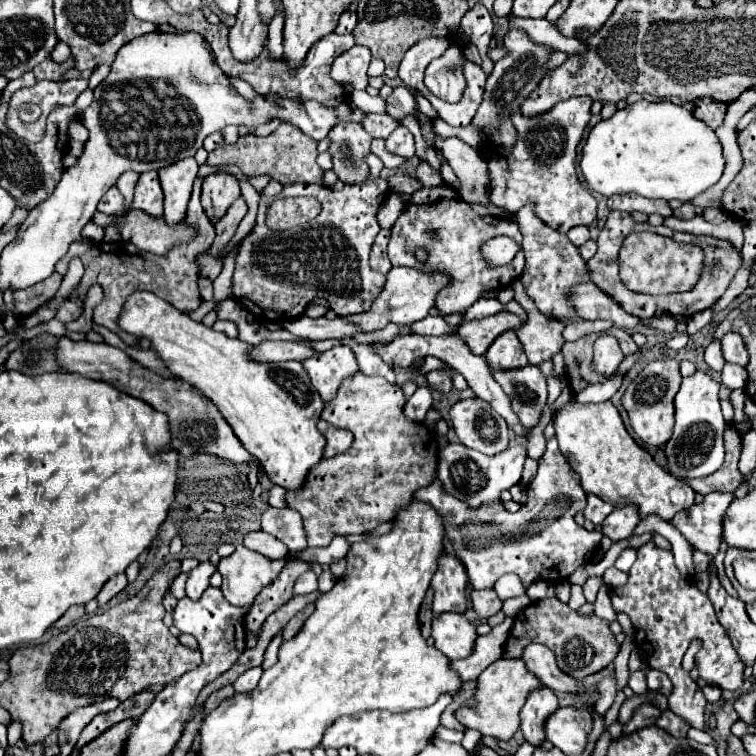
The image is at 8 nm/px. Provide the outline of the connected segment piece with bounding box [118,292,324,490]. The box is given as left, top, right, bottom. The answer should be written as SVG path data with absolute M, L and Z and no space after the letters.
M152 292L130 294L122 306L118 326L136 338L148 338L150 348L164 360L174 376L186 380L214 402L244 448L248 448L248 452L262 462L262 468L274 484L286 490L294 490L296 486L300 488L308 470L322 460L324 436L318 432L316 422L320 420L324 404L316 388L312 388L310 376L300 362L256 362L250 358L250 350L254 348L252 344L246 344L240 338L230 338L224 332L216 332L202 322L194 322L186 312L174 308L170 302L154 296Z

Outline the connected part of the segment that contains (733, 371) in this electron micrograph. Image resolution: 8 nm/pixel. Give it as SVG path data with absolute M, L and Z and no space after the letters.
M726 364L720 372L722 376L722 382L734 390L734 388L744 388L746 382L748 382L748 374L746 374L746 368L738 366L738 364Z

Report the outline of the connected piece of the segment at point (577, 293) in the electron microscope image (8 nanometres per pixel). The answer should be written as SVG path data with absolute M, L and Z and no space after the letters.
M580 284L572 290L572 306L576 308L576 314L584 320L610 320L618 328L636 328L638 316L632 316L626 312L610 294L600 290L596 284Z

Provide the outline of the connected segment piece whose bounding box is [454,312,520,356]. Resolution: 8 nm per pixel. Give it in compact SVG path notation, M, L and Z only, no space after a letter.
M498 312L494 316L486 316L480 320L462 322L454 334L458 334L474 354L482 356L492 344L492 340L500 332L506 332L510 328L520 328L520 318L510 312Z

